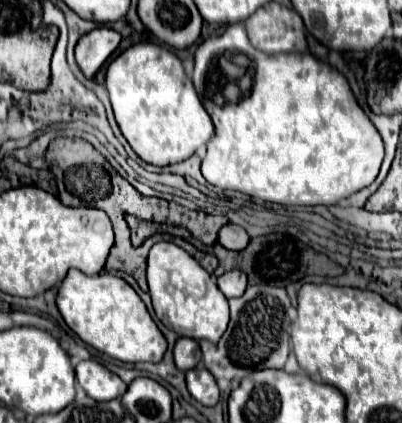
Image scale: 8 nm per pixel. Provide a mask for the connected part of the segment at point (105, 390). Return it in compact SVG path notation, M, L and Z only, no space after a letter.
M81 361L75 367L75 375L85 393L95 401L111 401L125 393L127 385L109 369L97 361Z

